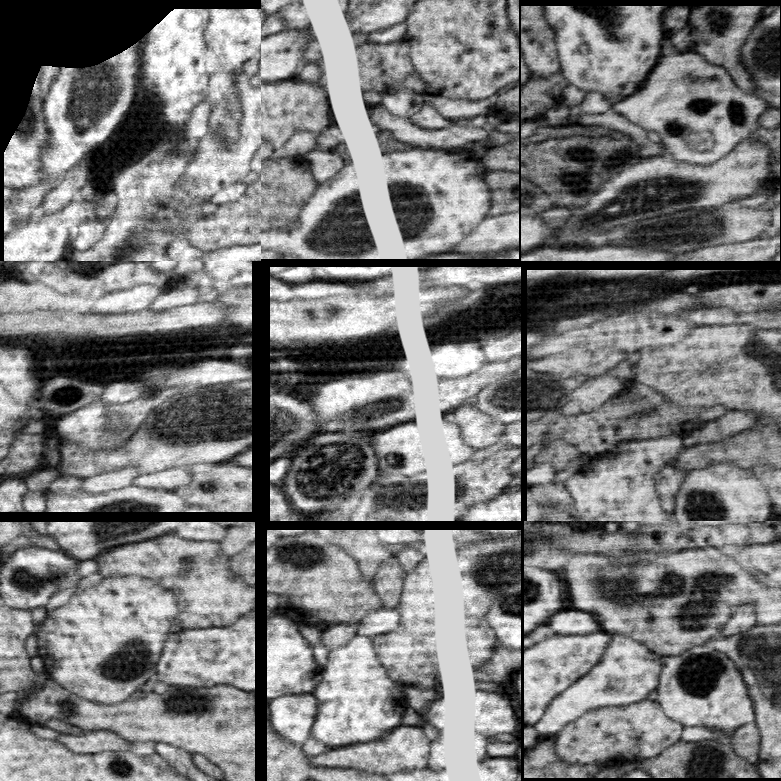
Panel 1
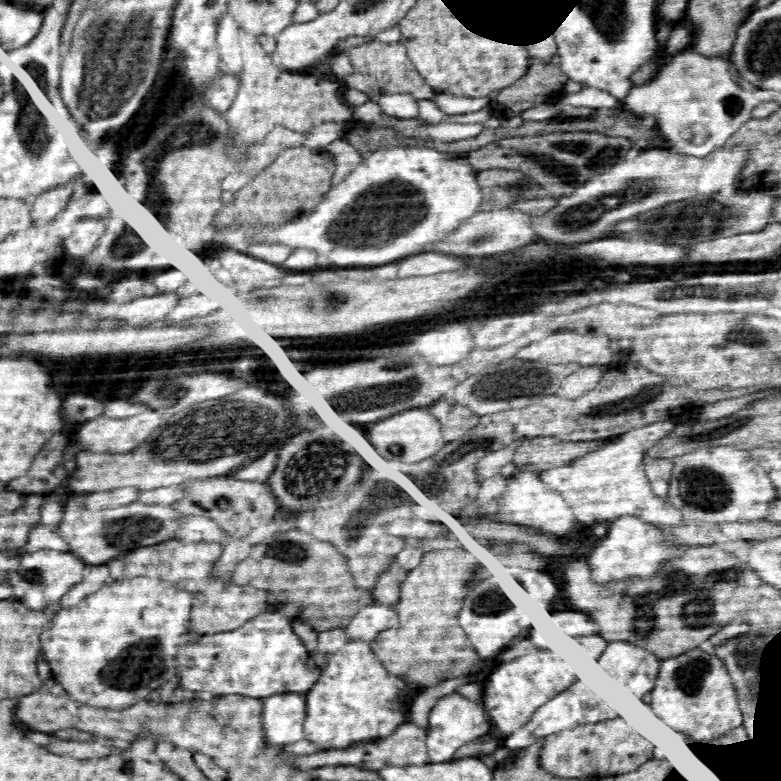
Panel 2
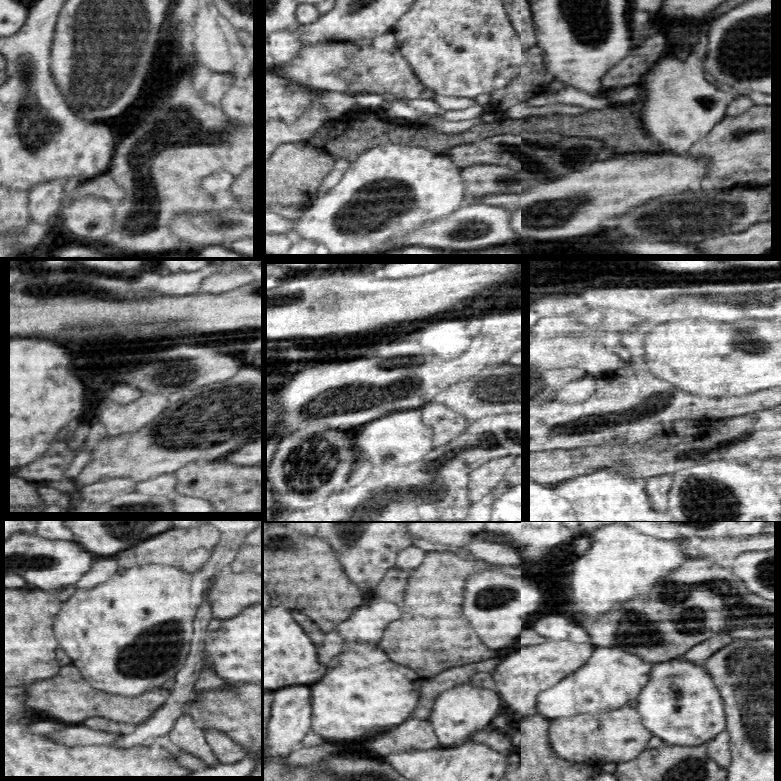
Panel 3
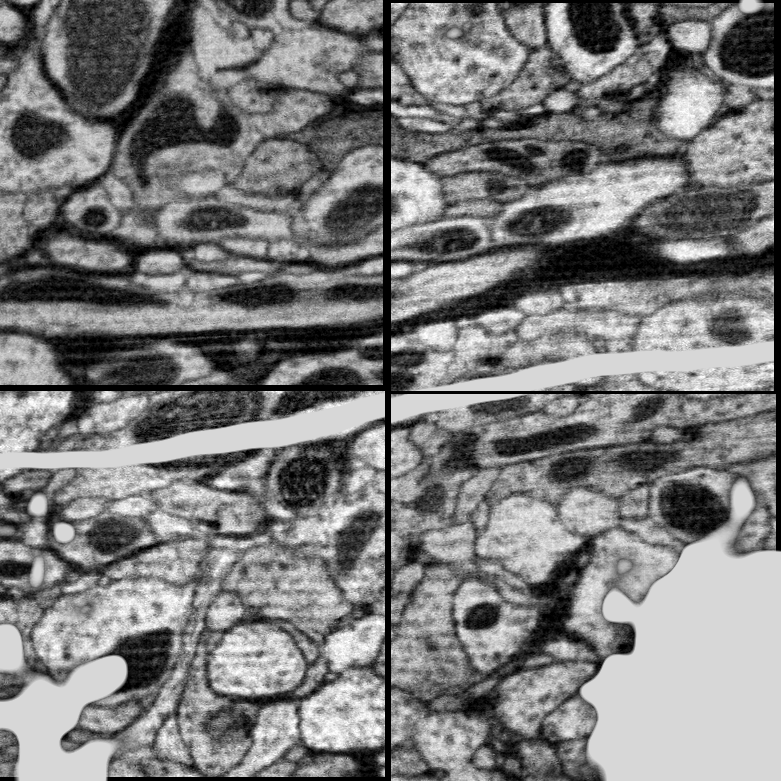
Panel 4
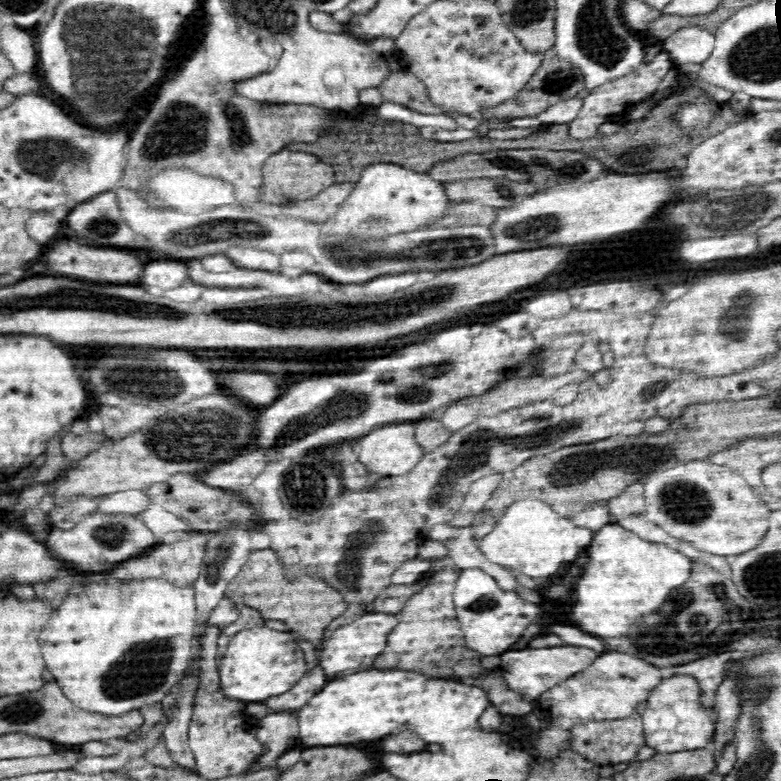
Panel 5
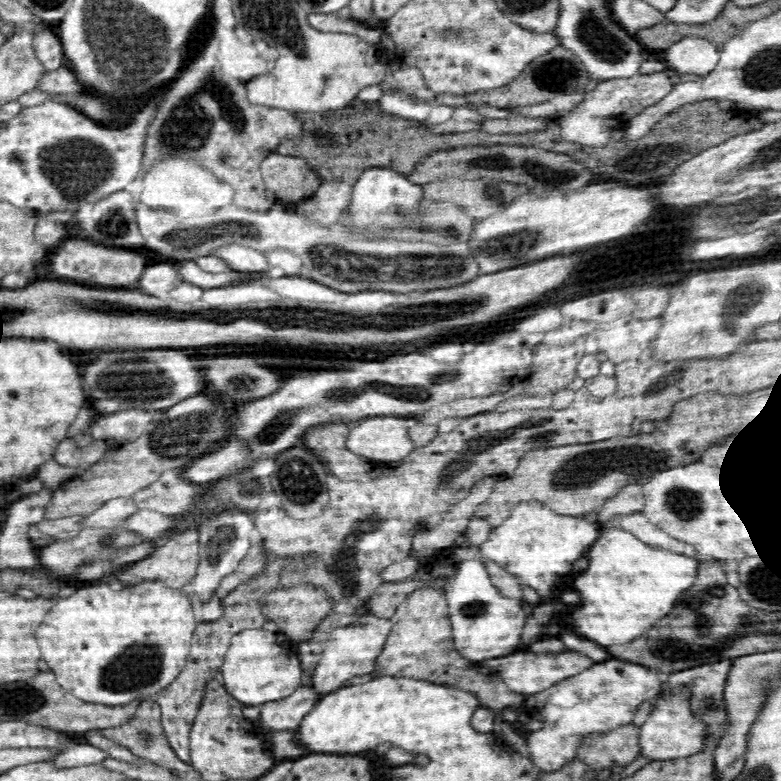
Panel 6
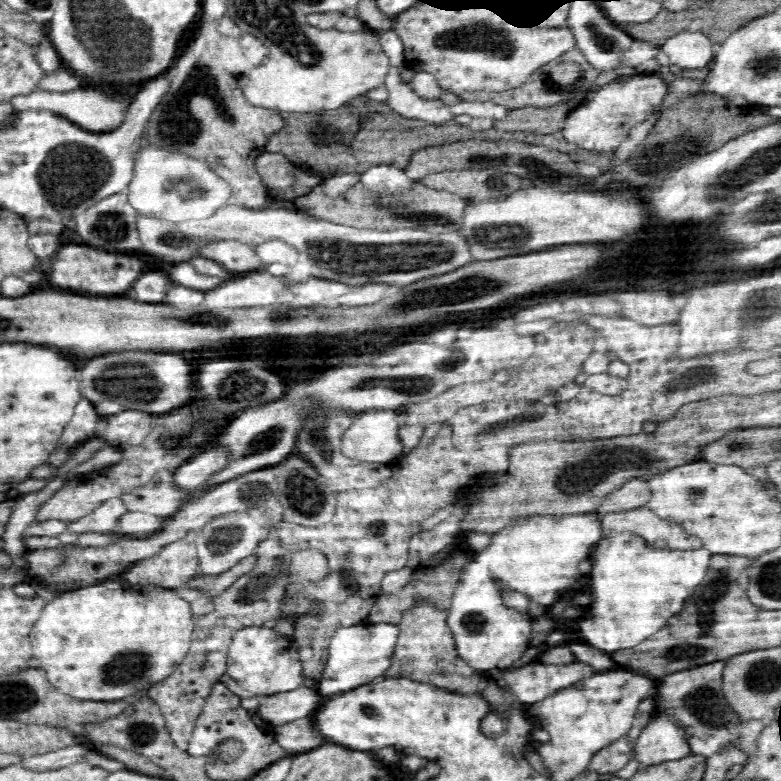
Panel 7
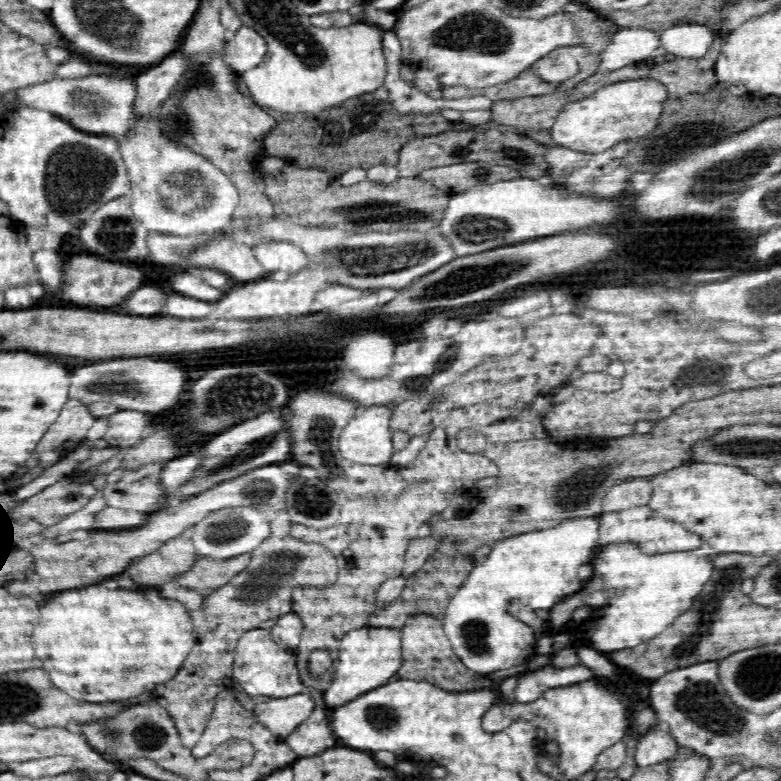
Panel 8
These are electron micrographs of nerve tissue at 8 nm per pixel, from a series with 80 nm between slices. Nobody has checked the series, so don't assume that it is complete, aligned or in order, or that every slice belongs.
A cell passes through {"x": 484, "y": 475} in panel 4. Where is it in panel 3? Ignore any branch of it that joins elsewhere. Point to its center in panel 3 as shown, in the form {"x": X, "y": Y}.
{"x": 481, "y": 482}

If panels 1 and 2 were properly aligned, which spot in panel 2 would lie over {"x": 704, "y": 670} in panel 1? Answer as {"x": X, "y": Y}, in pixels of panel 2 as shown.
{"x": 696, "y": 669}

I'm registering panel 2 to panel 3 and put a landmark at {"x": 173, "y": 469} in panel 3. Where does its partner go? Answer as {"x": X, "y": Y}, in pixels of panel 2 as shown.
{"x": 163, "y": 487}

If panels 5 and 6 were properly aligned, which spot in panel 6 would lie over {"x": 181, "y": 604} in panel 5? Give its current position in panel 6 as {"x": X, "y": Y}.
{"x": 179, "y": 601}

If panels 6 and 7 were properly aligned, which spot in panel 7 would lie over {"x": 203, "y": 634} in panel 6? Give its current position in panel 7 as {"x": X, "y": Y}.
{"x": 204, "y": 629}

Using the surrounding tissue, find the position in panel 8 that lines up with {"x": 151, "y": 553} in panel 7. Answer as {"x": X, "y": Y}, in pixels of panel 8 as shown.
{"x": 146, "y": 549}

